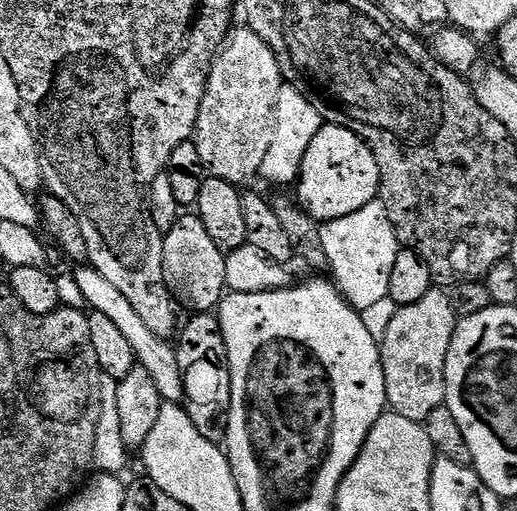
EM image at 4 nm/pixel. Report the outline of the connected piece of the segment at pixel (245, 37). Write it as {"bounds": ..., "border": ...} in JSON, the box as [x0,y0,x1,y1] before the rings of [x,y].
{"bounds":[194,28,286,187],"border":[[[233,28],[222,52],[213,60],[194,134],[198,155],[211,176],[226,179],[231,185],[240,187],[243,186],[243,181],[250,180],[252,176],[255,178],[259,174],[262,159],[266,159],[266,151],[270,151],[270,143],[274,139],[276,104],[280,88],[284,84],[286,82],[283,73],[280,72],[280,64],[269,45],[262,43],[262,39],[258,39],[258,35],[254,35],[250,28]]]}

